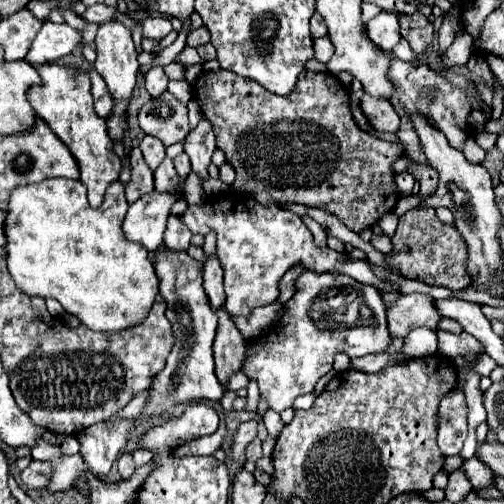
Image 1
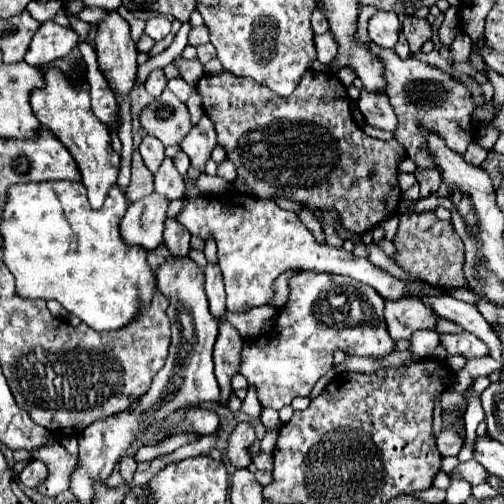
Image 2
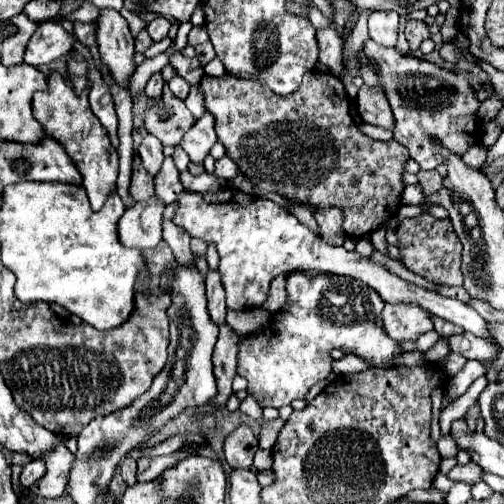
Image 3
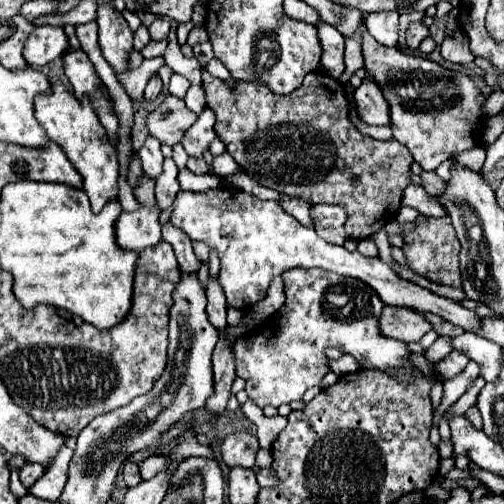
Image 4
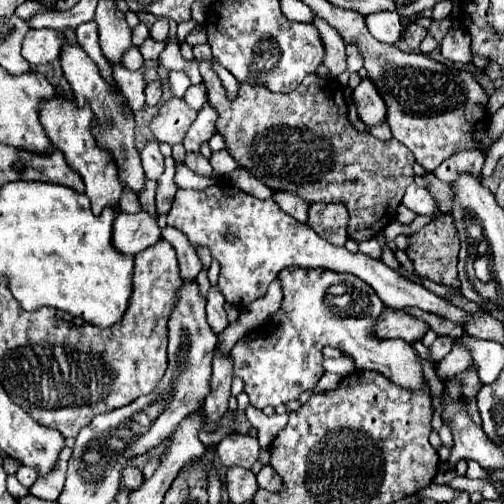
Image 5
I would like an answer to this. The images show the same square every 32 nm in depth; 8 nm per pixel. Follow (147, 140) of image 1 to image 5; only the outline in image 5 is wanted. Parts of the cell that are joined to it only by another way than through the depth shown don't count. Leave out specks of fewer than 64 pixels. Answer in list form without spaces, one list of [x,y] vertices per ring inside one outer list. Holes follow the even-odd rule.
[[[158,140],[146,142],[146,146],[140,150],[140,158],[142,158],[146,178],[158,180],[162,176],[162,172],[164,172],[164,156],[162,156],[162,152],[158,148]]]

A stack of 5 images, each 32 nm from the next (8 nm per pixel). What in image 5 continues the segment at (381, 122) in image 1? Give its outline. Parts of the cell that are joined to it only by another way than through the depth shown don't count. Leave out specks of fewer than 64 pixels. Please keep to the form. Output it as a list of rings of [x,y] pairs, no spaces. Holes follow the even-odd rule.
[[[362,78],[358,88],[354,88],[352,98],[354,98],[354,104],[358,108],[358,116],[364,124],[368,124],[368,126],[384,124],[386,104],[384,104],[382,96],[378,94],[376,86],[368,78]]]

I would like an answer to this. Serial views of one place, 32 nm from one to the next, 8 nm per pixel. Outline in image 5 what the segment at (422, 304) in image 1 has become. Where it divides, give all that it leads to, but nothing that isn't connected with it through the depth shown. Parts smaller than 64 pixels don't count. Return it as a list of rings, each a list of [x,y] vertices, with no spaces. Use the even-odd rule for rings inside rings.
[[[386,308],[380,314],[380,320],[376,322],[376,336],[378,338],[400,338],[408,344],[422,340],[422,336],[428,332],[428,324],[424,320],[408,314],[406,310]]]

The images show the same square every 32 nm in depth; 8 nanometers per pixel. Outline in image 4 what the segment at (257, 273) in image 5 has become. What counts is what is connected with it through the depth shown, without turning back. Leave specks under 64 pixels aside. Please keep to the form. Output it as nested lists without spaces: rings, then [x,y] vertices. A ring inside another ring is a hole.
[[[220,186],[216,190],[206,190],[206,192],[184,192],[184,190],[180,190],[180,194],[174,200],[174,212],[170,216],[170,222],[176,228],[184,230],[192,240],[202,240],[218,252],[218,256],[220,256],[220,284],[224,288],[224,294],[226,294],[226,300],[228,300],[230,308],[248,310],[252,304],[264,300],[272,278],[284,274],[286,270],[292,270],[292,268],[320,268],[324,272],[334,272],[334,274],[340,274],[340,276],[352,276],[352,278],[362,280],[372,290],[376,290],[376,294],[380,296],[380,300],[384,304],[412,306],[412,308],[418,308],[422,312],[432,312],[432,314],[436,314],[436,316],[440,316],[440,318],[444,318],[444,320],[448,320],[456,326],[462,326],[466,332],[474,332],[474,334],[478,334],[480,328],[482,328],[482,318],[474,310],[468,310],[456,300],[442,298],[442,296],[438,296],[438,294],[434,294],[426,288],[420,288],[412,282],[402,280],[400,276],[396,276],[396,272],[392,272],[392,268],[388,264],[384,264],[378,258],[366,258],[366,256],[360,256],[360,252],[348,252],[344,246],[328,244],[312,228],[302,226],[294,216],[284,212],[284,208],[274,200],[260,200],[260,198],[256,198],[252,194],[246,194],[242,190],[236,190],[232,186]]]

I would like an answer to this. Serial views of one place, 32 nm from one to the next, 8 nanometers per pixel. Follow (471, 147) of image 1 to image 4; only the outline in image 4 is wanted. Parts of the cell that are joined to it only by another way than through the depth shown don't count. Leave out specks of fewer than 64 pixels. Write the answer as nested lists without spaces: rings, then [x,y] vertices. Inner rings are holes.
[[[476,146],[476,148],[470,148],[462,154],[456,156],[456,160],[460,162],[460,166],[466,166],[474,172],[480,172],[482,170],[484,160],[486,160],[486,148],[484,146]]]

